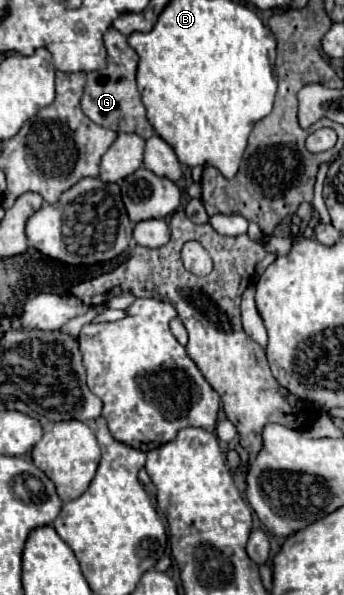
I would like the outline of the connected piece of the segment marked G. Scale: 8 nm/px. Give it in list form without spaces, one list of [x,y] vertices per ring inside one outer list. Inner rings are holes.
[[[115,28],[107,30],[105,48],[107,48],[107,68],[87,74],[87,84],[85,84],[85,94],[81,98],[81,108],[99,126],[111,128],[115,132],[135,132],[147,140],[155,134],[155,130],[145,118],[145,106],[141,102],[141,92],[137,88],[139,56],[129,46],[127,36],[123,36]]]

